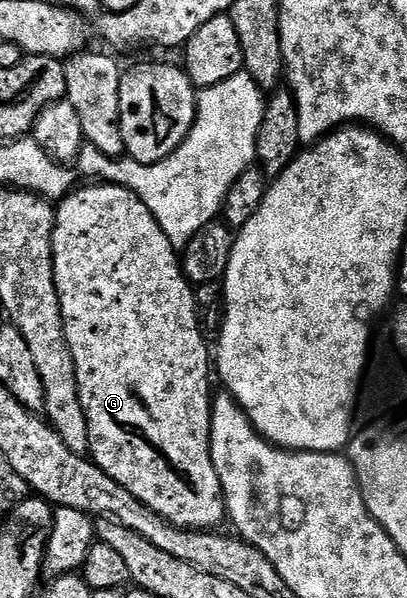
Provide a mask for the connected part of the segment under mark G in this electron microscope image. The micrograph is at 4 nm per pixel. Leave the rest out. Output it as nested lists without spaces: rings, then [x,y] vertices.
[[[88,183],[85,189],[76,187],[59,202],[56,209],[56,226],[52,232],[52,262],[54,279],[60,300],[60,310],[64,320],[66,343],[76,368],[76,382],[80,392],[80,402],[88,424],[88,453],[98,466],[101,474],[114,483],[126,487],[134,499],[150,507],[159,517],[182,529],[212,531],[220,520],[225,520],[226,506],[220,492],[218,471],[212,458],[212,402],[213,394],[208,394],[208,373],[210,377],[210,345],[204,342],[200,334],[200,325],[196,322],[196,297],[193,286],[184,276],[181,258],[177,246],[162,231],[154,215],[128,189],[120,185],[107,183]]]

